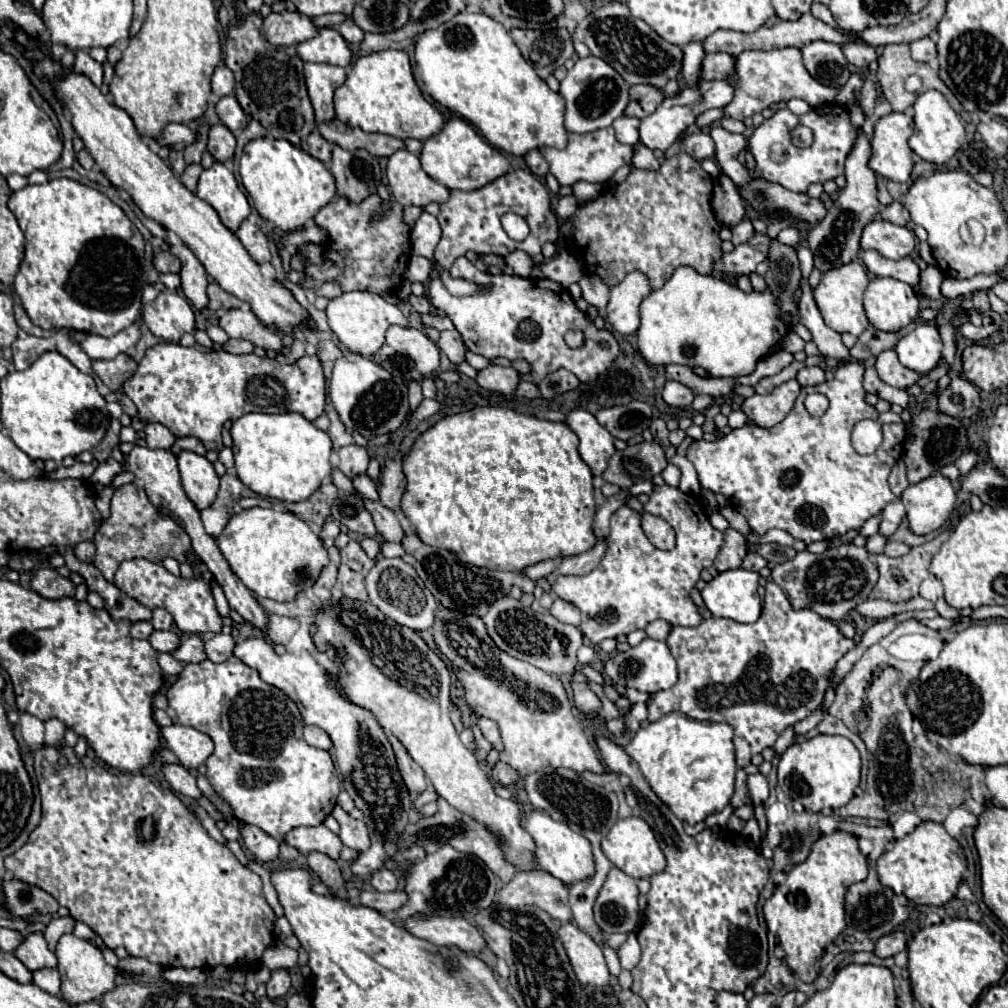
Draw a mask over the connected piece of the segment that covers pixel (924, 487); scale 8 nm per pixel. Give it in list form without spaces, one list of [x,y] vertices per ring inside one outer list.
[[[936,474],[908,486],[902,492],[900,500],[906,506],[910,532],[924,536],[932,530],[938,530],[946,522],[954,508],[956,492],[948,478]]]

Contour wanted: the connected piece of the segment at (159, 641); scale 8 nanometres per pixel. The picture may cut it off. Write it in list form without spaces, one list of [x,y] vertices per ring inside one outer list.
[[[154,630],[148,638],[148,642],[152,644],[152,648],[156,652],[174,652],[174,648],[178,646],[180,638],[174,632],[164,632],[164,630]]]

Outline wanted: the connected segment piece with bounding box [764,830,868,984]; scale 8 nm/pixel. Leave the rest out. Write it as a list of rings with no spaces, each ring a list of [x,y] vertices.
[[[836,830],[832,834],[822,834],[816,844],[812,846],[810,856],[802,862],[796,864],[790,872],[784,884],[780,884],[776,888],[776,892],[772,894],[772,898],[766,900],[764,904],[764,918],[766,918],[766,926],[770,932],[774,932],[778,936],[778,942],[782,946],[782,950],[786,952],[784,960],[786,964],[792,968],[792,972],[806,984],[810,984],[816,974],[818,974],[818,960],[824,954],[824,948],[838,938],[838,934],[846,928],[844,894],[848,890],[850,884],[860,882],[868,876],[868,866],[866,866],[866,858],[862,856],[862,852],[858,850],[858,840],[854,834],[850,832],[842,832]]]

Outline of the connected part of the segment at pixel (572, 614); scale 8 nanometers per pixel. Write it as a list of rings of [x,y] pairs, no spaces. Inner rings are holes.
[[[556,598],[554,604],[552,604],[552,608],[550,608],[550,614],[554,618],[558,618],[560,622],[574,624],[574,626],[580,624],[580,612],[578,612],[578,608],[574,608],[574,604],[570,604],[566,600],[558,600]]]

